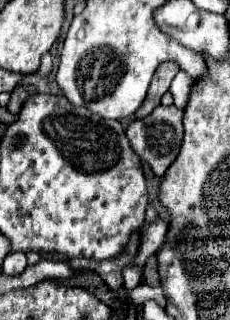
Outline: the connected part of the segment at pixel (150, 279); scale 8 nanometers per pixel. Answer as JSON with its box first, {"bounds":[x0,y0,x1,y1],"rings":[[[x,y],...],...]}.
{"bounds":[144,256,160,286],"rings":[[[152,256],[148,262],[146,262],[146,268],[144,268],[144,282],[148,286],[158,286],[160,280],[158,280],[158,270],[156,270],[156,264],[152,264],[152,260],[156,260],[156,256]]]}

